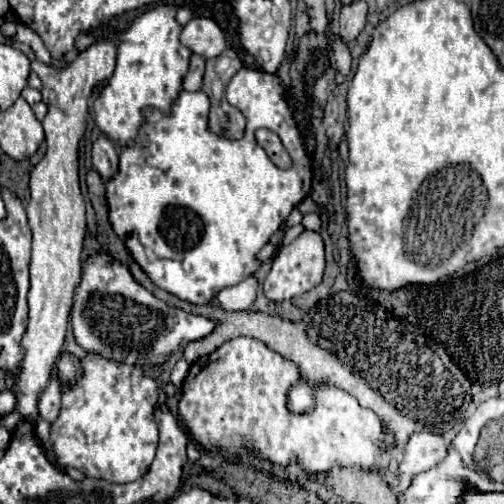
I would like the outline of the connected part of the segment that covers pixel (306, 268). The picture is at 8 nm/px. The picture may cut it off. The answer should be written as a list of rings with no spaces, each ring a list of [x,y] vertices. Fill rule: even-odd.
[[[303,230],[289,246],[281,248],[275,258],[273,258],[273,266],[263,282],[263,292],[269,300],[273,302],[283,302],[283,300],[291,300],[295,296],[301,296],[305,292],[309,292],[311,288],[315,288],[321,278],[323,278],[323,270],[325,270],[325,248],[323,248],[323,240],[317,232],[311,230]]]

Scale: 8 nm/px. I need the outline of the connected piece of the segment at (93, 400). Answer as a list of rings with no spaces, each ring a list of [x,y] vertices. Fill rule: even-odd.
[[[87,352],[87,356],[81,360],[81,370],[81,378],[63,392],[59,416],[55,422],[51,422],[51,446],[59,466],[77,468],[89,478],[101,478],[113,484],[127,484],[139,480],[149,470],[159,442],[155,406],[161,386],[157,376],[151,374],[147,368],[115,362],[93,352]]]

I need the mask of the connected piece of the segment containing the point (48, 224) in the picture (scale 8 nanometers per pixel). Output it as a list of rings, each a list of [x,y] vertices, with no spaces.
[[[101,38],[65,66],[59,74],[51,64],[33,60],[31,70],[41,78],[43,102],[47,104],[47,116],[43,120],[47,152],[43,160],[33,168],[29,188],[33,194],[27,202],[27,218],[33,230],[33,260],[31,260],[31,288],[29,288],[29,322],[21,340],[23,360],[17,368],[15,398],[17,412],[25,420],[39,416],[39,398],[49,384],[49,376],[55,368],[57,356],[63,354],[65,330],[69,324],[69,312],[73,308],[73,292],[81,282],[81,252],[85,240],[85,202],[79,190],[77,174],[77,146],[85,134],[87,102],[93,88],[109,80],[115,68],[117,46],[109,38]]]

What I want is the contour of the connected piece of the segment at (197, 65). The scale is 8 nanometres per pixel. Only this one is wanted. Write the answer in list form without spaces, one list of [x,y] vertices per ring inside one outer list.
[[[193,54],[193,56],[191,56],[189,72],[187,72],[187,76],[183,78],[183,88],[185,88],[185,90],[201,90],[203,72],[205,72],[205,58]]]

